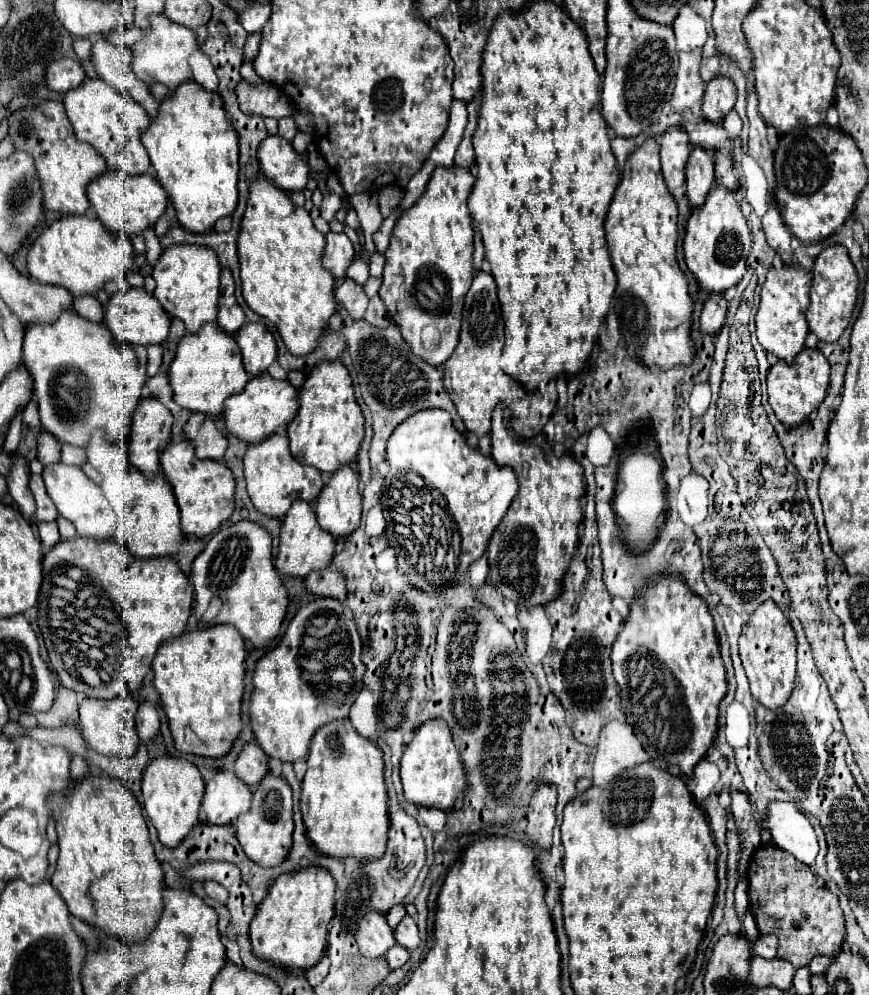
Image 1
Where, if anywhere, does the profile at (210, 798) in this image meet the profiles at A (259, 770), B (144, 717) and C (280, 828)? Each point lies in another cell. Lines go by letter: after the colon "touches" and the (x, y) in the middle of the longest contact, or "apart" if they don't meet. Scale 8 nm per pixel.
A: touches (241, 780)
B: apart
C: touches (247, 809)

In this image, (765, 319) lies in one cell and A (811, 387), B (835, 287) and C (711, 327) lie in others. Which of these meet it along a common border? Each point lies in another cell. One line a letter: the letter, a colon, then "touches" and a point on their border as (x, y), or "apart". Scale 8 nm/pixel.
A: touches (794, 357)
B: touches (808, 301)
C: apart

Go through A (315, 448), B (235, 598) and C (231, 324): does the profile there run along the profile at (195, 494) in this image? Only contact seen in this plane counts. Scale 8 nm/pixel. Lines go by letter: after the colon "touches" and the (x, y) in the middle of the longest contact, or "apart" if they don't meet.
A: apart
B: touches (218, 528)
C: apart

